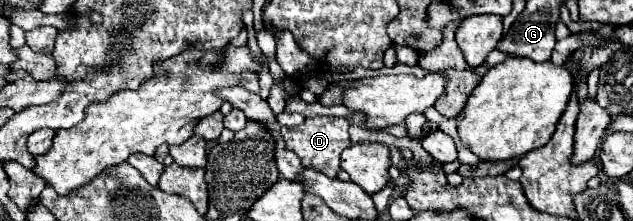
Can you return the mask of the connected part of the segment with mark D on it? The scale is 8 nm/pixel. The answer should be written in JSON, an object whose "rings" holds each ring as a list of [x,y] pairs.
{"rings":[[[314,116],[306,118],[304,124],[294,126],[294,128],[282,128],[282,138],[286,142],[286,148],[292,150],[304,166],[318,168],[320,172],[328,174],[330,178],[336,178],[340,170],[340,154],[344,148],[348,148],[352,143],[348,136],[348,120],[346,118],[326,118],[326,116]]]}

